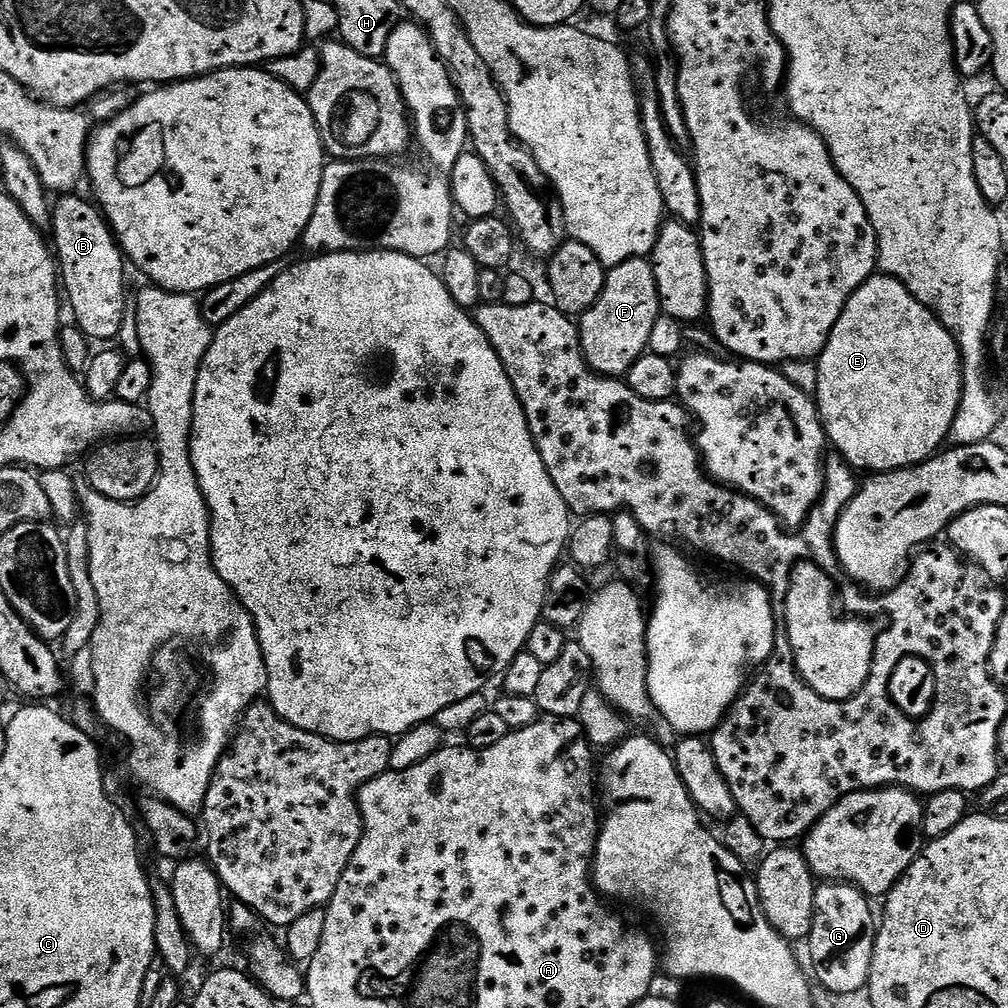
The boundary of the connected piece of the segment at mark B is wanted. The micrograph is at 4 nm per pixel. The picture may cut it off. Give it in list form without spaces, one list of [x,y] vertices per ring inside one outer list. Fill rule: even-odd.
[[[80,194],[61,195],[52,205],[50,240],[54,245],[62,292],[76,319],[73,320],[75,327],[81,328],[92,342],[114,339],[124,328],[126,257],[103,212],[95,203],[87,204]]]

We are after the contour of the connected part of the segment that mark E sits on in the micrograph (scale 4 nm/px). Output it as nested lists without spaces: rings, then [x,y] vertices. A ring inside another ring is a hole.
[[[874,274],[848,299],[823,352],[818,357],[816,368],[817,390],[814,399],[820,410],[820,422],[824,425],[825,437],[830,441],[831,447],[833,444],[836,447],[833,449],[843,456],[853,469],[869,468],[867,470],[869,473],[879,474],[897,472],[899,468],[913,468],[924,460],[931,460],[941,451],[940,443],[948,440],[954,414],[960,405],[960,392],[964,389],[964,367],[960,365],[960,348],[954,342],[952,335],[944,329],[940,319],[929,308],[922,306],[922,302],[915,300],[910,290],[906,290],[906,286],[893,276]]]

